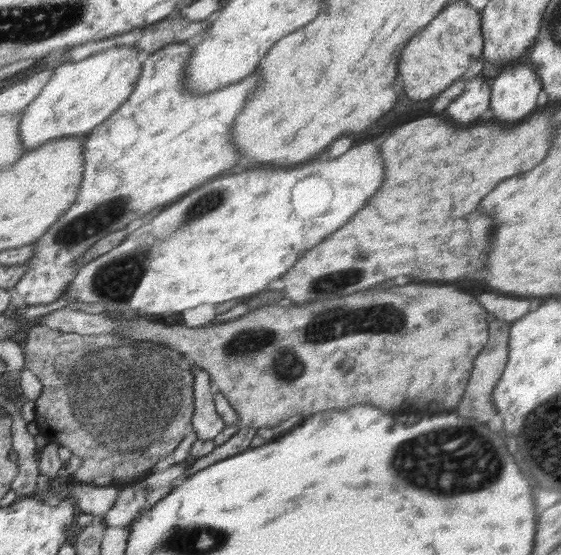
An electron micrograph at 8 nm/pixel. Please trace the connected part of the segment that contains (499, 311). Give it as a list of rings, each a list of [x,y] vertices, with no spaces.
[[[483,292],[477,296],[479,304],[486,308],[487,312],[495,315],[497,320],[519,320],[531,310],[529,300],[525,298],[513,298],[497,292]]]

